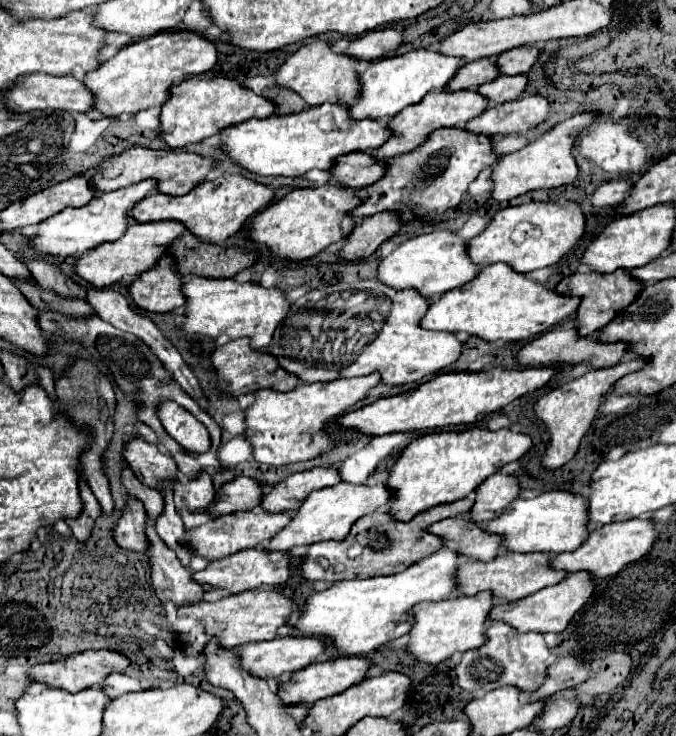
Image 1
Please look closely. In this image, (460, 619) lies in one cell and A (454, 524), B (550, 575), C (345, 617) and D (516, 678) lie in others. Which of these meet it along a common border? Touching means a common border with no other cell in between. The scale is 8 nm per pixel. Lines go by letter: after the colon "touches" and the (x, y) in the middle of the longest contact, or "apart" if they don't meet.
A: apart
B: touches (478, 592)
C: touches (423, 601)
D: touches (484, 642)

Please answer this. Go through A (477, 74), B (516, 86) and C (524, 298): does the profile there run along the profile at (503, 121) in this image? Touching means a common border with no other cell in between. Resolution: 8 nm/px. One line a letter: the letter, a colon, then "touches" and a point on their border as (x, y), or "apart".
A: apart
B: touches (506, 101)
C: apart

